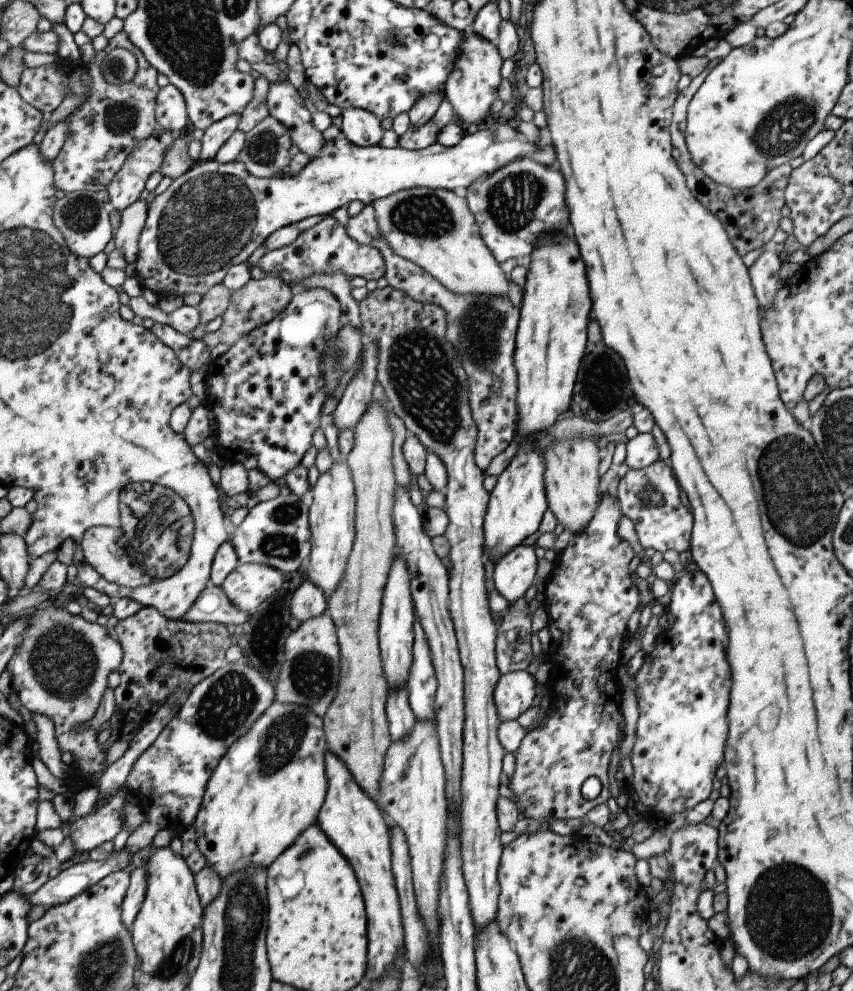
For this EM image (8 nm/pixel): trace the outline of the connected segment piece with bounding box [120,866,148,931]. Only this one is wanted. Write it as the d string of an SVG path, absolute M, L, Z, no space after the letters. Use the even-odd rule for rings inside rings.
M144 866L135 868L128 874L128 885L120 908L122 925L128 931L131 928L133 919L139 910L141 902L143 902L147 881L148 876Z

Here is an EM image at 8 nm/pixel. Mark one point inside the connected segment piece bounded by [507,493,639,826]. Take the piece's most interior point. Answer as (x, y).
(589, 597)

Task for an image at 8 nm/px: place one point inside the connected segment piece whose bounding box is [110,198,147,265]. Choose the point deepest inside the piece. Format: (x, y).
(125, 239)

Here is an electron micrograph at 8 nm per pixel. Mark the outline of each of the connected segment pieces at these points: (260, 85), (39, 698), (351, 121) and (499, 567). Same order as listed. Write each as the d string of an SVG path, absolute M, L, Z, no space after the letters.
M254 75L253 84L252 97L240 112L237 128L235 128L244 133L251 130L256 123L267 115L266 94L270 82L262 76Z
M47 607L27 616L28 625L14 655L6 664L11 674L10 686L19 702L31 714L46 716L52 722L59 752L70 752L85 780L75 780L83 788L96 784L104 773L102 768L91 768L93 760L105 760L107 749L97 742L98 730L88 728L73 734L73 726L93 718L106 687L107 674L117 670L122 650L112 640L104 626L72 615L63 607Z
M341 109L340 131L351 143L360 147L379 146L384 130L380 120L372 113L363 109Z
M516 546L494 564L492 585L508 604L523 597L533 584L536 568L533 550L534 546Z

